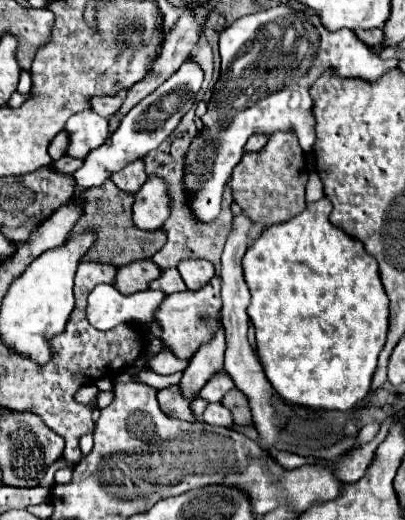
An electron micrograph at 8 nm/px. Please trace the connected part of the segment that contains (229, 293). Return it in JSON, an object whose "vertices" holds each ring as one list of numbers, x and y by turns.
{"vertices":[[245,215,233,217,235,223,235,231,231,231,227,243,225,243,225,251,221,257,221,279,223,279,223,289,221,289,221,297,223,297,223,309,221,309,221,319,227,331,227,351,225,351,225,371,235,379,235,387,241,389,251,403,251,411,253,411,253,421,255,421,255,429,259,431,259,445,265,451,271,451,271,447,277,443,281,427,279,427,279,419,275,419,273,407,271,407,271,395,273,395,273,387,267,381,261,363,257,361,249,341,247,341,247,329,249,329,249,315,247,315,247,307,249,307,249,287,245,283,243,277,243,267,241,267,241,259,249,247,249,231,253,227,251,219,247,219]]}

